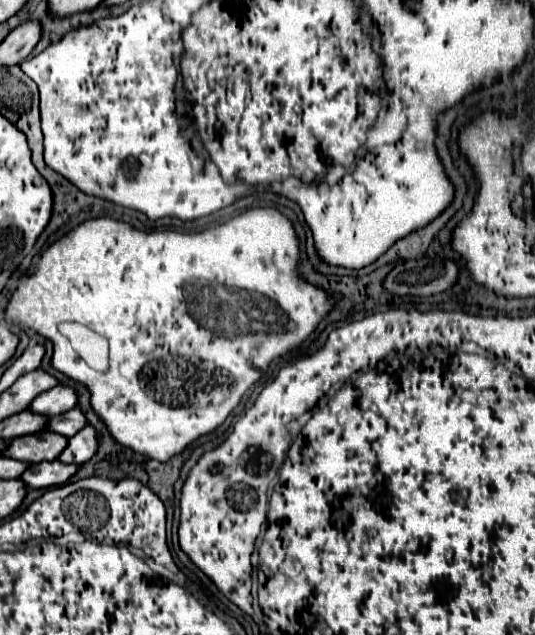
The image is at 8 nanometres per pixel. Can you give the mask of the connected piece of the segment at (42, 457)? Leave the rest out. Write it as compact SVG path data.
M40 431L12 439L12 445L8 445L8 453L4 453L4 457L20 459L32 465L42 461L56 461L60 453L66 449L66 445L68 439L64 435L52 431Z

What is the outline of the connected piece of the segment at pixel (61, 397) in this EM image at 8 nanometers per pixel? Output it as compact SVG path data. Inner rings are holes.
M56 385L56 389L50 389L48 393L42 393L42 397L36 397L32 401L30 411L40 413L40 415L60 415L66 413L68 409L74 409L78 405L78 393L70 385Z

